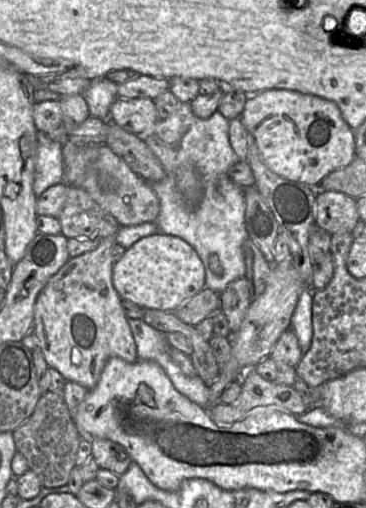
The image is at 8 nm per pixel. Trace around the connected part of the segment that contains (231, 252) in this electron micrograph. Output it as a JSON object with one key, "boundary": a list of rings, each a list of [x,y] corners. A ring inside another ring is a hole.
{"boundary":[[[179,102],[177,109],[166,119],[158,120],[154,127],[145,134],[138,134],[165,170],[165,177],[159,182],[153,182],[152,188],[158,197],[160,211],[154,222],[146,222],[138,225],[122,226],[115,234],[116,242],[125,249],[132,246],[143,237],[162,232],[183,239],[190,244],[201,259],[205,269],[205,286],[217,293],[222,293],[232,281],[245,276],[245,262],[243,244],[249,239],[245,223],[245,197],[244,188],[235,184],[229,178],[232,166],[239,161],[234,153],[229,140],[229,120],[217,110],[209,118],[197,117],[190,103]],[[181,165],[192,165],[200,176],[203,194],[200,200],[193,204],[188,201],[176,186],[174,170]],[[211,254],[218,255],[223,267],[222,275],[214,274],[209,267]]]}

